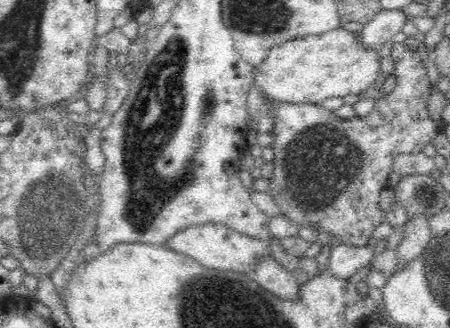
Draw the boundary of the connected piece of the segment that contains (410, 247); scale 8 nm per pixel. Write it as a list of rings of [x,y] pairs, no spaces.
[[[417,215],[409,219],[403,227],[403,239],[397,247],[397,259],[399,259],[397,271],[407,267],[419,255],[423,255],[431,239],[433,239],[433,233],[429,227],[429,219],[425,215]]]

